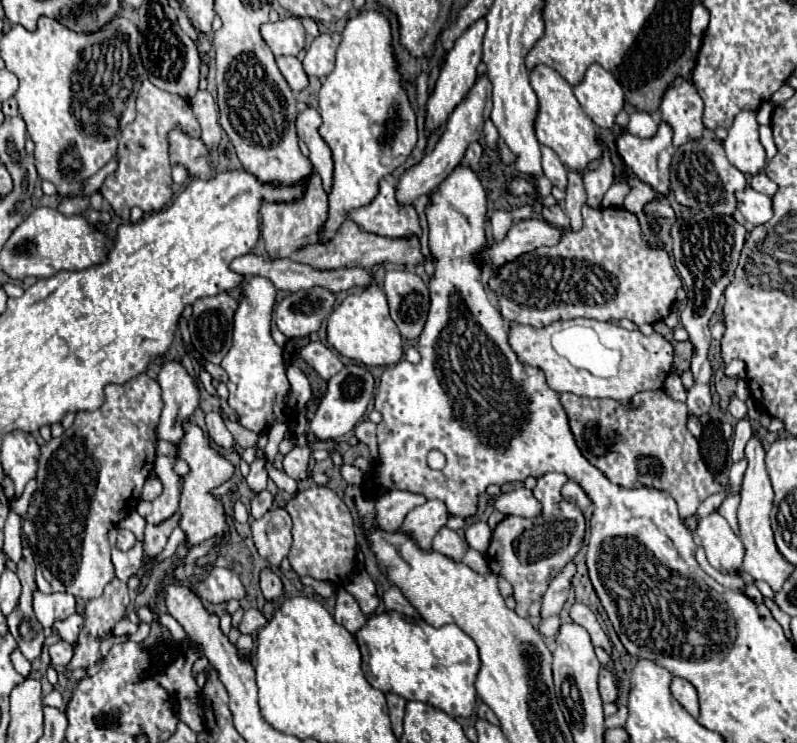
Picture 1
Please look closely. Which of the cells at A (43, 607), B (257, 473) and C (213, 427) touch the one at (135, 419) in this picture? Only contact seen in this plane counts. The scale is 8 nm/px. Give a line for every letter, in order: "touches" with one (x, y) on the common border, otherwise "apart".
A: touches (58, 591)
B: apart
C: apart

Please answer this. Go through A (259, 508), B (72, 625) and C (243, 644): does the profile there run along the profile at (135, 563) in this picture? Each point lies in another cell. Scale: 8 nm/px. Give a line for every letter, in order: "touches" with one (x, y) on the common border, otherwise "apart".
A: apart
B: apart
C: apart

